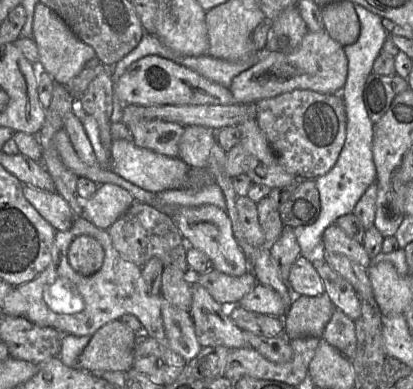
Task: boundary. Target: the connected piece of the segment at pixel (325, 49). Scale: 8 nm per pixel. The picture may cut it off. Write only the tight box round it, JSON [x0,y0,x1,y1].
[229,29,348,104]

